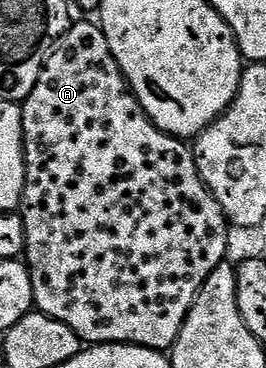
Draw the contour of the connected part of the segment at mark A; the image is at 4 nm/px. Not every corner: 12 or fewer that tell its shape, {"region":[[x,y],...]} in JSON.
{"region":[[103,27],[21,103],[34,309],[174,347],[229,223]]}

